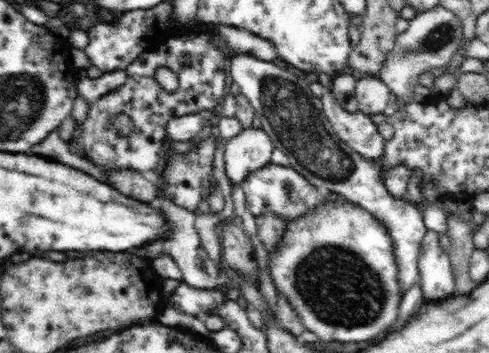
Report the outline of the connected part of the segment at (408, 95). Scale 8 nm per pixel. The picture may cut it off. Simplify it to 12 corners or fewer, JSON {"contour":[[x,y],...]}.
{"contour":[[438,5],[409,20],[376,76],[417,102],[420,74],[445,69],[463,22]]}

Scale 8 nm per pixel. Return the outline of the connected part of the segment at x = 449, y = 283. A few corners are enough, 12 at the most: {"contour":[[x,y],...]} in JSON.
{"contour":[[435,230],[420,242],[423,302],[456,293],[449,253]]}

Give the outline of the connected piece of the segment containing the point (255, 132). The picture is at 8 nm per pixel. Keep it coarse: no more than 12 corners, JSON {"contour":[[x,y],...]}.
{"contour":[[253,127],[225,141],[230,185],[270,163],[275,149]]}

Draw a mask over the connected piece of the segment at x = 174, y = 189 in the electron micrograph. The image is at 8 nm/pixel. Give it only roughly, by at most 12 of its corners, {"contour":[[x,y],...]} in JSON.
{"contour":[[216,140],[192,141],[165,162],[165,189],[195,212],[210,193]]}

